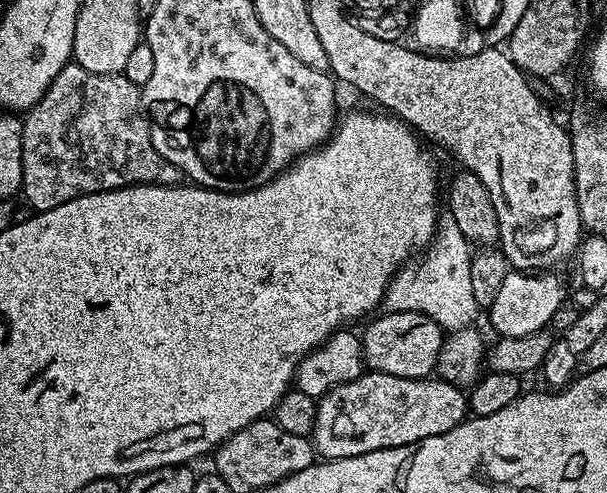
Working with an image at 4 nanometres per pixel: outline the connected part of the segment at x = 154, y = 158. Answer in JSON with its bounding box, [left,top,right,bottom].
[21,63,184,213]

